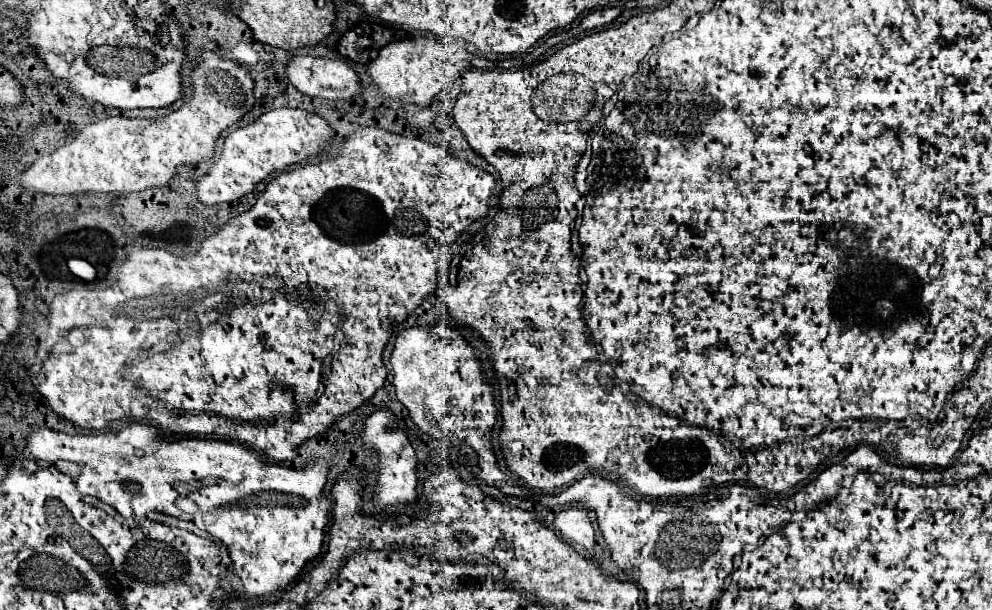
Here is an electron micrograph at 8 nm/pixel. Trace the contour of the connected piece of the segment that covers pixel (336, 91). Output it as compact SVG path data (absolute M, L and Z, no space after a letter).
M294 55L286 63L288 81L304 95L348 101L360 91L356 71L342 59Z

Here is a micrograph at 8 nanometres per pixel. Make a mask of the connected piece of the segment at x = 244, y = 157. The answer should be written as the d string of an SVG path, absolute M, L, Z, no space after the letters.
M288 107L262 113L256 121L252 121L252 123L246 125L246 127L234 129L234 131L226 137L224 147L222 147L222 153L220 153L220 159L218 159L208 171L204 171L204 173L196 179L196 195L198 195L198 201L202 201L204 205L214 205L214 203L222 203L222 201L240 199L240 197L244 197L246 193L250 193L258 181L266 179L266 177L272 175L274 171L276 171L276 173L278 173L278 171L284 171L288 165L300 163L300 161L304 161L308 155L316 155L320 149L326 149L330 137L332 137L332 129L324 123L324 119L320 119L320 117L314 115L314 113L308 113L308 111L302 111L302 109L288 109Z

